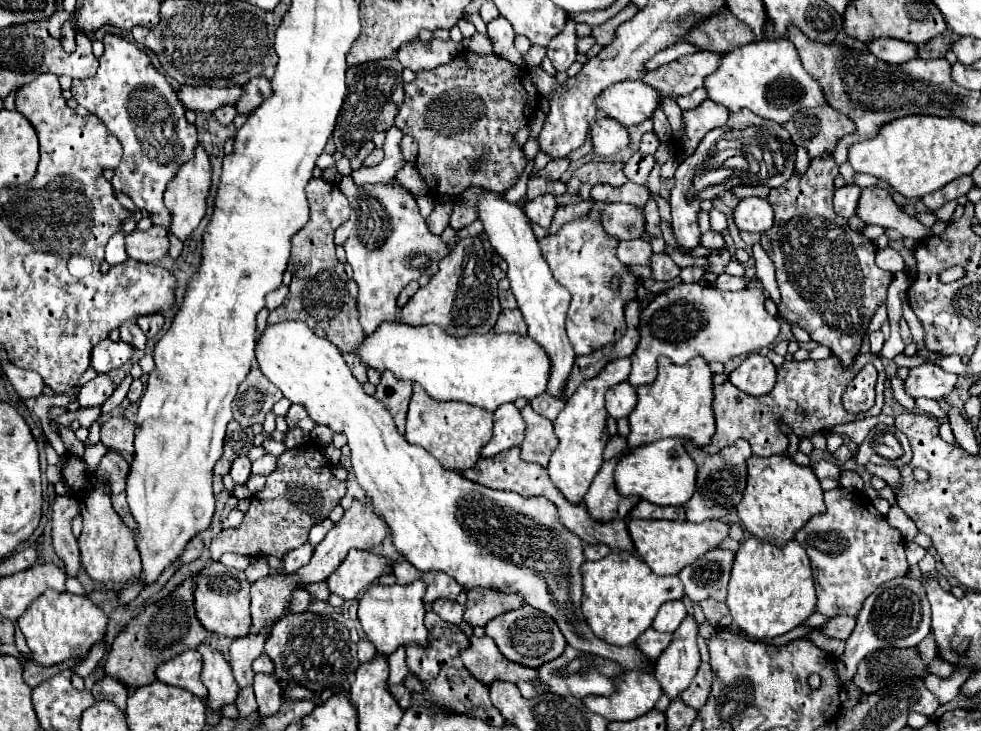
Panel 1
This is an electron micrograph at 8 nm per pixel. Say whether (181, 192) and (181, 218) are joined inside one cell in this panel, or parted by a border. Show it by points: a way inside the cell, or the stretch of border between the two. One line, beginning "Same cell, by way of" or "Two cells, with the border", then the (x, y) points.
Same cell, by way of (182, 205)

